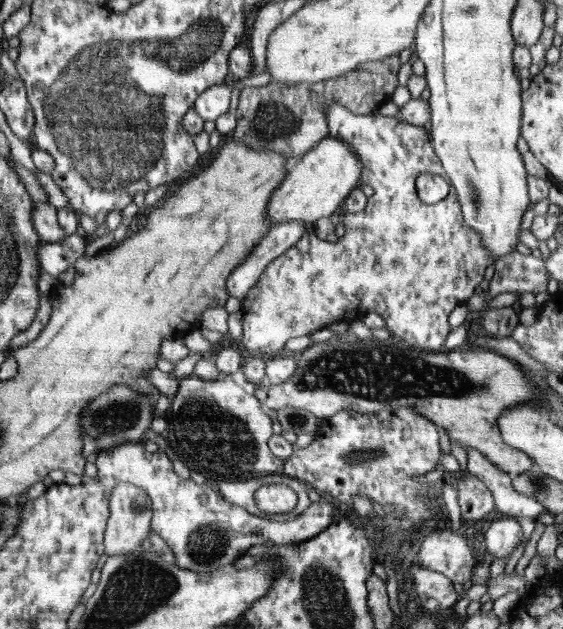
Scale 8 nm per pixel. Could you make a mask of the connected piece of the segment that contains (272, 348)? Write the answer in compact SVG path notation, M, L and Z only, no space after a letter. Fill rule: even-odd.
M334 104L334 106L329 108L327 119L329 120L331 128L330 136L344 139L363 162L363 181L374 190L374 194L367 198L365 210L352 214L346 213L343 221L346 227L346 234L344 234L342 238L338 238L336 244L321 241L311 229L298 240L298 243L288 248L288 250L281 256L278 256L278 258L274 258L274 260L270 261L270 264L264 268L264 272L262 272L260 279L252 286L252 289L246 293L244 298L243 307L241 309L244 334L243 340L241 341L242 346L250 352L254 352L257 356L267 357L274 353L282 352L285 343L288 342L290 338L296 338L296 336L310 337L313 332L326 328L328 324L332 324L332 322L336 322L336 320L338 320L338 322L346 322L350 325L353 320L361 319L366 313L378 312L384 319L385 326L389 332L392 332L392 334L396 336L400 336L402 340L409 343L410 347L415 347L419 350L421 348L427 351L438 352L441 350L441 347L444 346L446 336L448 336L448 333L451 331L450 325L448 325L449 314L454 308L467 304L468 299L475 292L475 289L485 280L486 268L494 264L496 259L492 257L490 251L484 249L480 235L464 221L460 203L458 202L456 191L453 188L451 188L443 201L439 201L436 204L426 205L418 197L415 180L417 176L420 176L420 174L424 172L438 174L438 176L442 176L442 178L449 183L449 176L445 173L445 170L441 166L440 159L435 153L427 127L415 127L412 126L412 124L398 119L397 116L383 116L379 112L372 112L366 116L357 115L341 106L341 104Z

